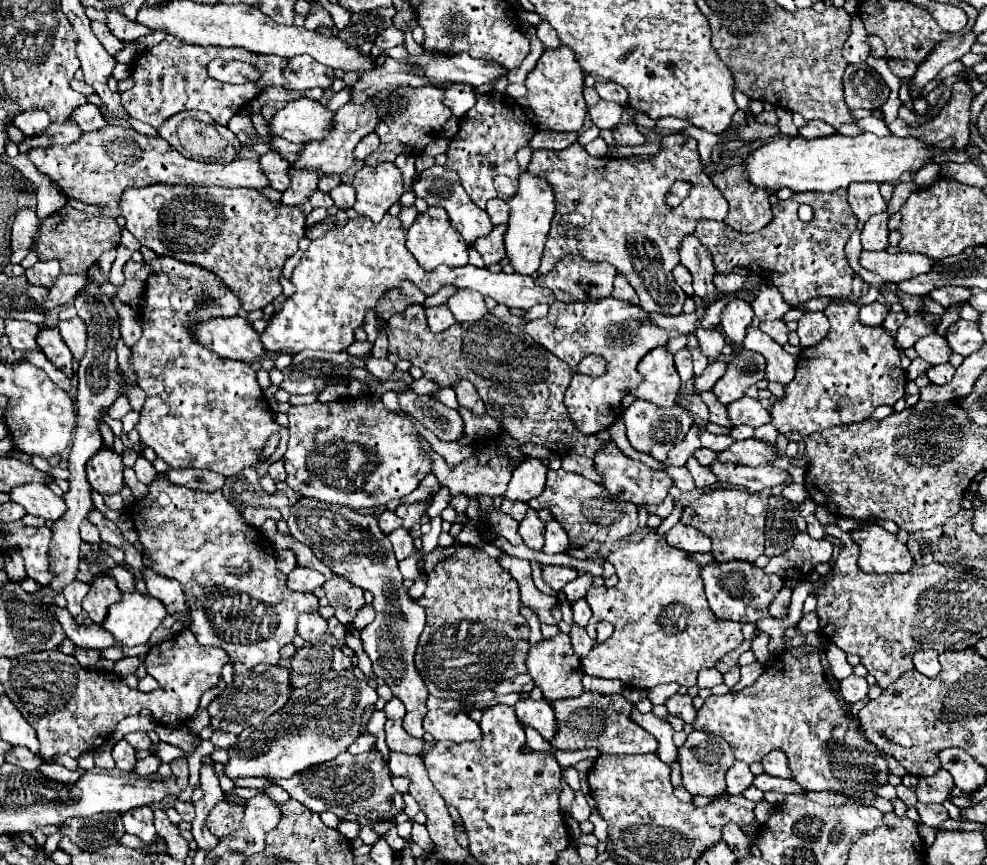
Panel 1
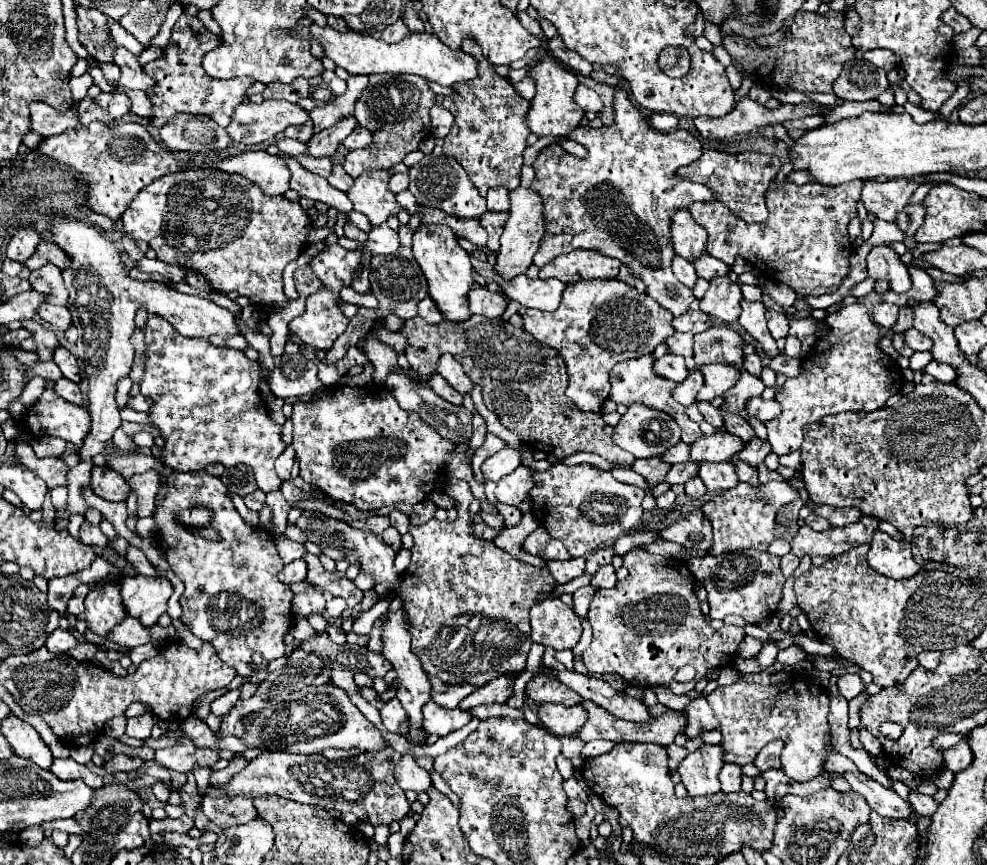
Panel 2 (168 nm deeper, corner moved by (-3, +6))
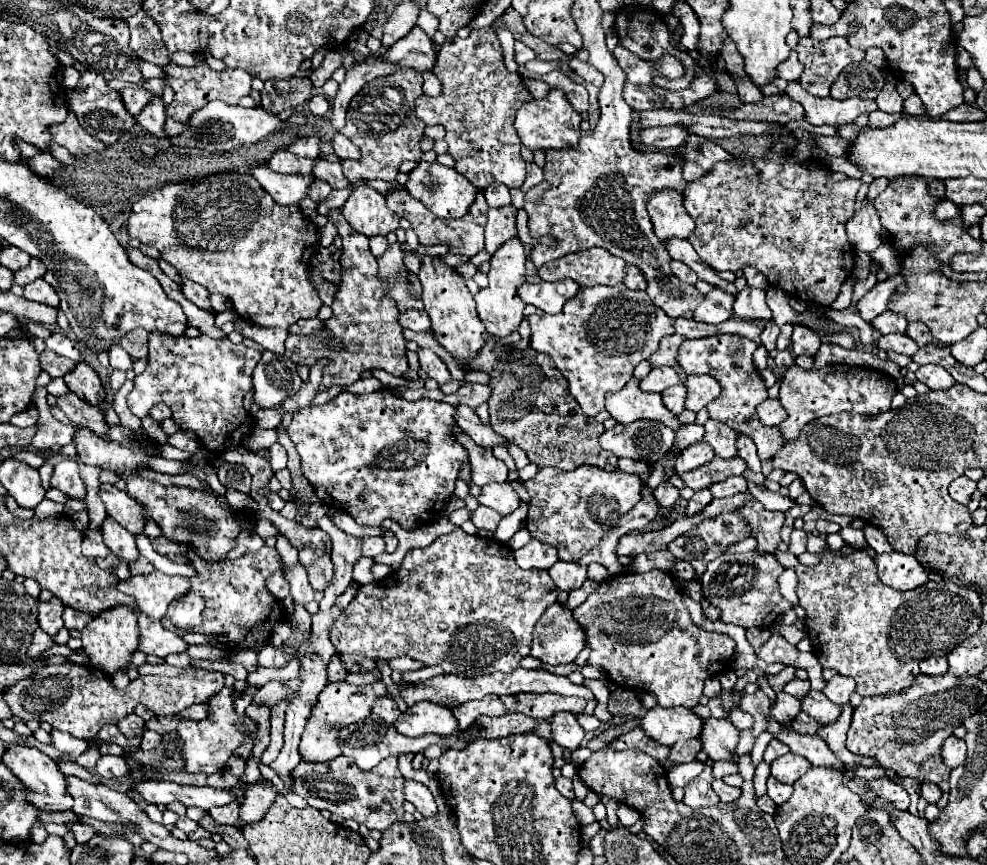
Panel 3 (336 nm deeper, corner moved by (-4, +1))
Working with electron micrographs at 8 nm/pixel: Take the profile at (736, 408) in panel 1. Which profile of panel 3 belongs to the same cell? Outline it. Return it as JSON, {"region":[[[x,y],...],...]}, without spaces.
{"region":[[[778,398],[764,400],[756,410],[758,410],[758,416],[760,416],[762,424],[768,424],[768,426],[778,426],[788,416]]]}

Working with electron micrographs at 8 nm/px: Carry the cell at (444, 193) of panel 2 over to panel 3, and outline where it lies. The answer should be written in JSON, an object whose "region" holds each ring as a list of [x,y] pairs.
{"region":[[[418,162],[416,168],[408,174],[406,188],[416,200],[426,204],[426,208],[430,212],[434,212],[438,218],[460,218],[460,216],[464,216],[468,212],[468,206],[476,198],[476,188],[462,174],[458,174],[454,168],[446,168],[438,162],[432,162],[432,164],[430,162]]]}

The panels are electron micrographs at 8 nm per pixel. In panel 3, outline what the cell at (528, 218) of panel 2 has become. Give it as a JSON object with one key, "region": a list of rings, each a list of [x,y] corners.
{"region":[[[512,238],[508,240],[490,260],[492,268],[488,272],[488,280],[490,280],[490,286],[480,290],[474,300],[476,300],[476,310],[478,310],[478,316],[482,320],[482,324],[486,326],[488,334],[492,336],[498,336],[498,338],[504,338],[504,336],[510,336],[512,332],[518,330],[520,322],[524,320],[524,302],[520,300],[520,296],[516,294],[518,286],[522,286],[526,282],[526,254],[524,254],[524,246],[520,244],[518,238]]]}

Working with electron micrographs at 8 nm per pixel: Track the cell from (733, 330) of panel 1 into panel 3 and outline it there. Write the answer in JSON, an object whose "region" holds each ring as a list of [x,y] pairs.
{"region":[[[716,288],[694,310],[692,318],[700,320],[700,322],[706,322],[706,324],[720,324],[720,322],[724,322],[732,316],[732,304],[734,304],[734,296]]]}

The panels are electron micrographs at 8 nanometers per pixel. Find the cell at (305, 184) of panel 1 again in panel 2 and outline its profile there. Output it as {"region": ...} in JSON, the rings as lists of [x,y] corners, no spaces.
{"region":[[[347,117],[347,119],[343,119],[341,123],[325,129],[325,131],[321,131],[321,133],[315,133],[313,139],[307,143],[307,151],[305,151],[305,153],[311,155],[311,157],[315,157],[315,159],[331,159],[331,157],[337,153],[337,149],[339,149],[339,145],[343,143],[343,139],[345,139],[355,127],[357,127],[355,117]]]}

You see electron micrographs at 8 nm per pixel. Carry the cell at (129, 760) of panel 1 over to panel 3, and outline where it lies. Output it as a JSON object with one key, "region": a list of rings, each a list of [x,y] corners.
{"region":[[[100,756],[94,770],[102,778],[120,778],[128,774],[128,764],[124,762],[124,756]]]}

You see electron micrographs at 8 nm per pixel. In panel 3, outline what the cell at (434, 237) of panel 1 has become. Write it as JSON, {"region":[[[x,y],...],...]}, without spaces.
{"region":[[[430,256],[422,258],[422,268],[418,272],[418,278],[422,282],[422,302],[424,302],[424,310],[430,316],[430,330],[434,338],[442,348],[446,348],[452,354],[452,358],[460,368],[468,370],[470,360],[474,360],[474,356],[482,350],[490,334],[486,332],[484,324],[476,314],[474,298],[468,292],[464,278],[458,276],[454,268],[444,266],[438,258],[430,258]]]}

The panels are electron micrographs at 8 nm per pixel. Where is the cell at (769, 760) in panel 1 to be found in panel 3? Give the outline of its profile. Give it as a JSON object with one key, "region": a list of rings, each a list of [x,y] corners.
{"region":[[[770,740],[770,744],[768,744],[768,748],[766,748],[766,752],[764,752],[764,760],[768,762],[768,764],[772,764],[774,762],[774,758],[778,758],[778,756],[782,756],[782,754],[788,754],[790,752],[790,748],[786,748],[786,744],[782,744],[780,740]]]}

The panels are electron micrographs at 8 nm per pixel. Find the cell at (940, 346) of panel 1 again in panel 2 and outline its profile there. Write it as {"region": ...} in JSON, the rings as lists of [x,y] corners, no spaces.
{"region":[[[917,329],[905,331],[905,343],[907,343],[913,351],[929,351],[929,347],[931,347],[929,339],[925,339],[925,335],[921,335]]]}

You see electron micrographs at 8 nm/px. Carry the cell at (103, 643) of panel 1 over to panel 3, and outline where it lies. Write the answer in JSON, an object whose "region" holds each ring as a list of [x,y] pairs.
{"region":[[[138,614],[138,626],[140,626],[140,650],[144,654],[154,656],[168,656],[168,654],[180,654],[188,650],[188,644],[182,636],[166,630],[160,620],[150,620],[148,616]]]}

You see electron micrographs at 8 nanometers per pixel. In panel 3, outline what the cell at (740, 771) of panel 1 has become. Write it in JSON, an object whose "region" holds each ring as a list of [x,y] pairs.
{"region":[[[714,780],[714,782],[712,782],[712,788],[714,788],[714,792],[718,794],[720,802],[734,802],[734,800],[740,798],[740,788],[728,786],[728,784],[724,784],[722,780]]]}

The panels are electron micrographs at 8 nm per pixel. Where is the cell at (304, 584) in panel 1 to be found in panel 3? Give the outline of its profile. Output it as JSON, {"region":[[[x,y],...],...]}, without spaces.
{"region":[[[280,570],[274,572],[274,574],[266,580],[266,588],[268,588],[270,594],[276,596],[278,600],[284,600],[286,596],[290,596],[290,586],[288,586],[288,582],[284,580],[284,576],[282,576]]]}

